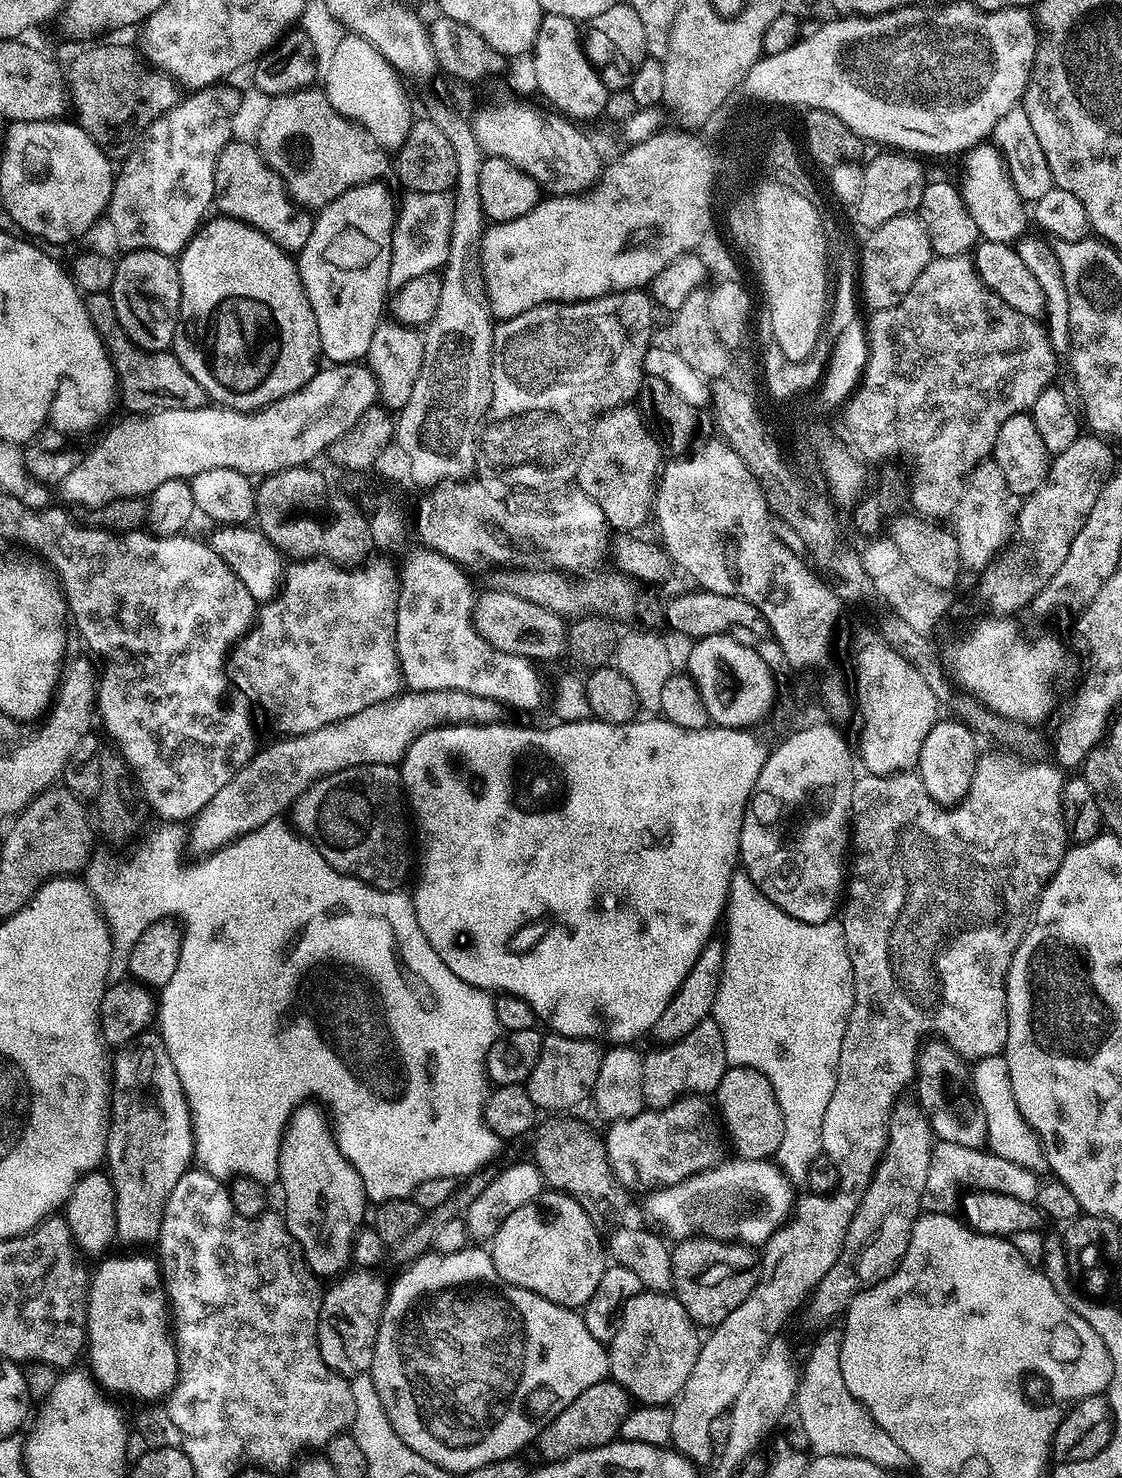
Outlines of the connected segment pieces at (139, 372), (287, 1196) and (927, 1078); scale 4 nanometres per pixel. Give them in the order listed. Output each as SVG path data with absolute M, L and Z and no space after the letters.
M90 292L84 296L86 314L90 314L90 322L94 322L94 330L98 330L100 340L112 361L116 371L119 403L128 407L132 414L147 414L153 410L194 410L205 407L209 403L207 394L190 378L188 371L178 362L171 352L144 352L128 339L112 309L112 298L108 292Z
M304 1106L293 1115L280 1145L279 1183L284 1183L284 1225L317 1274L340 1272L354 1260L354 1245L364 1220L364 1183L336 1146L329 1119Z
M932 1036L925 1039L916 1055L914 1086L918 1088L917 1103L928 1116L933 1135L944 1142L967 1148L981 1148L987 1143L985 1115L972 1090L969 1065L948 1042Z

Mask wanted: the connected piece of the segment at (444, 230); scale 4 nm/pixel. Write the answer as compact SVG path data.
M408 192L405 200L398 204L396 224L392 228L392 253L390 254L390 278L388 287L392 290L405 288L414 278L427 272L436 272L443 269L448 263L450 250L450 226L452 225L452 198L449 193L422 194L421 192Z

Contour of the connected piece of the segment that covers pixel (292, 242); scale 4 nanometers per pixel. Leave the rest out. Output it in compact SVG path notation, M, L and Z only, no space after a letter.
M233 138L218 154L216 173L214 174L214 208L219 215L229 216L231 220L240 220L256 228L266 238L289 254L299 254L310 242L313 213L301 208L288 193L284 180L265 162L264 155L255 143Z

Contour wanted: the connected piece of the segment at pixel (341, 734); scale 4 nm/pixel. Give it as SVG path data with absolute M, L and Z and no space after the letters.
M462 691L405 694L397 694L391 700L367 707L310 734L280 738L269 748L261 747L194 817L192 832L190 828L191 849L193 846L198 854L211 854L236 843L263 824L283 817L283 812L287 808L289 811L313 784L335 772L363 768L365 764L399 765L408 747L430 730L454 724L495 724L501 719L501 707L495 702Z

